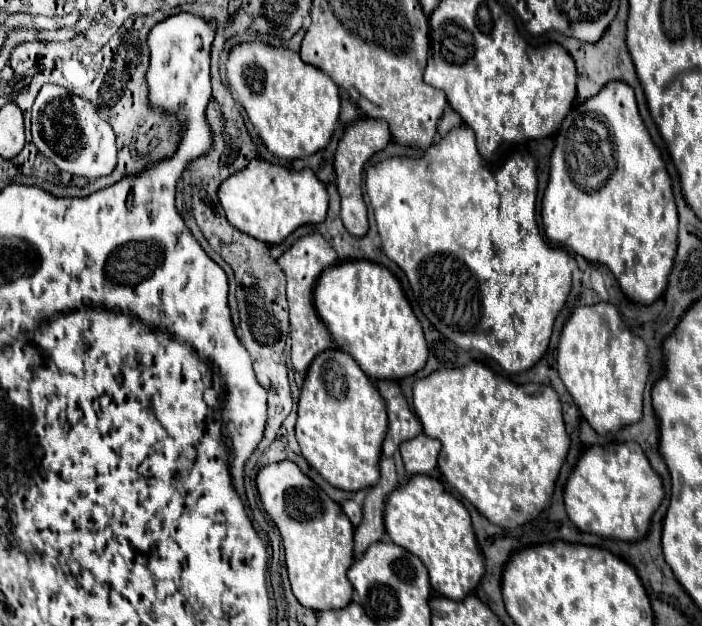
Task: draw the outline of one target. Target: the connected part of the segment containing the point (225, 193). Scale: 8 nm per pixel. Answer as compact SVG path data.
M251 160L243 170L229 176L219 186L219 200L229 224L269 246L281 244L299 226L321 224L329 206L325 184L309 168L293 172L265 160Z

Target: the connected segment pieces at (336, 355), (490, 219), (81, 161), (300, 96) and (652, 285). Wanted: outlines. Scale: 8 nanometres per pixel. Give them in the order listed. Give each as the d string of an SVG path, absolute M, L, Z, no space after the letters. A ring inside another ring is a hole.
M325 350L309 366L299 398L299 418L295 424L297 442L303 458L315 468L331 486L357 492L373 486L379 480L379 458L383 434L387 434L387 408L377 386L363 374L359 364L343 350Z
M459 126L459 128L451 130L439 144L433 144L417 160L413 160L413 158L387 158L383 162L373 164L367 170L365 188L367 188L367 196L369 196L369 202L371 202L373 212L375 212L377 228L379 228L379 234L381 234L381 240L383 240L383 250L405 272L405 276L411 284L411 290L415 294L415 300L419 302L419 306L421 306L423 314L429 318L429 322L443 336L447 336L451 342L455 342L459 348L483 352L485 356L497 360L509 374L529 370L545 354L545 350L549 346L549 338L551 338L551 332L553 332L553 322L555 322L557 314L561 312L561 308L567 302L567 296L571 292L571 276L573 276L573 270L577 268L575 258L571 258L561 248L549 246L543 240L543 236L539 234L537 220L535 220L537 174L535 174L533 158L525 150L521 150L521 154L513 154L499 171L493 170L493 166L483 168L483 158L477 152L473 130L469 126Z
M45 84L39 90L33 104L31 132L39 152L51 162L55 162L59 170L65 170L69 174L85 178L101 178L111 174L111 170L117 166L117 146L115 146L115 134L111 134L111 126L91 106L89 100L69 92L63 86Z
M249 42L249 44L239 44L231 50L229 60L227 60L227 80L237 94L237 100L243 104L247 110L247 116L255 130L259 132L261 140L273 152L277 158L305 158L311 156L323 148L327 148L335 124L339 120L339 110L341 110L341 98L339 98L339 88L335 82L319 68L305 64L297 52L289 48L271 48L263 42Z
M609 82L595 98L575 106L563 120L551 154L551 174L543 196L541 220L549 240L569 246L589 262L605 264L629 298L647 306L663 296L677 254L677 208L671 178L639 116L635 94L625 82ZM591 136L599 136L597 146L591 144Z

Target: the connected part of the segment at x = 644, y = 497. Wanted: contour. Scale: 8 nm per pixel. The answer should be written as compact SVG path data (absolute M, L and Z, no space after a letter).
M637 442L613 444L613 454L603 446L591 446L577 462L565 486L565 510L581 532L625 542L643 540L653 512L665 496L661 476L651 468Z

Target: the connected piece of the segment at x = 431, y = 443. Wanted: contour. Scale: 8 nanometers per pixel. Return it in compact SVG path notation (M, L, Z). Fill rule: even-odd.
M419 434L401 446L401 458L405 464L405 472L409 476L415 474L431 474L437 466L441 444L425 434Z

